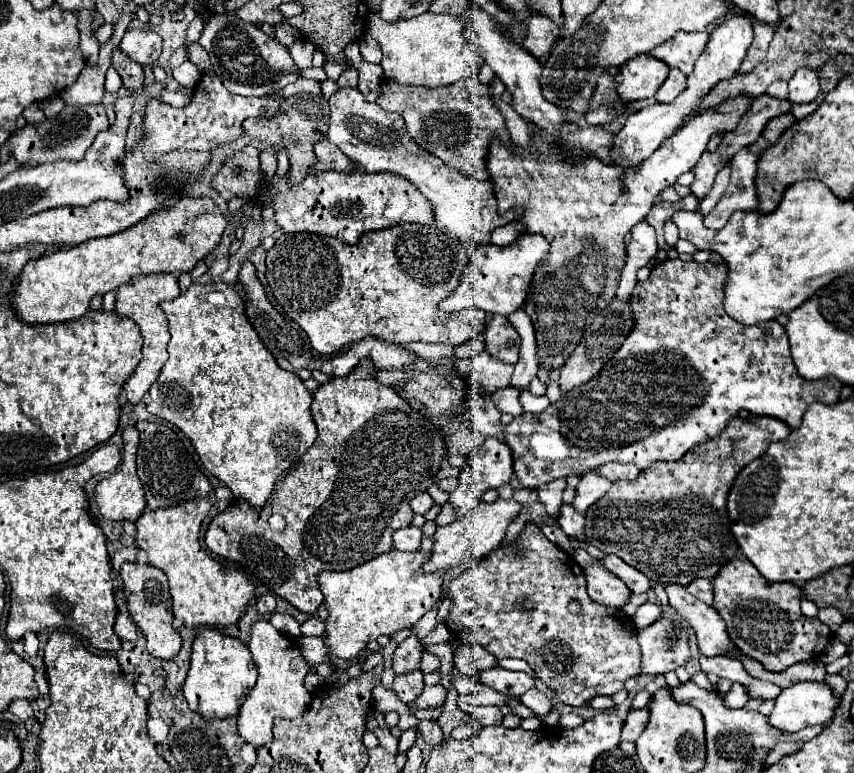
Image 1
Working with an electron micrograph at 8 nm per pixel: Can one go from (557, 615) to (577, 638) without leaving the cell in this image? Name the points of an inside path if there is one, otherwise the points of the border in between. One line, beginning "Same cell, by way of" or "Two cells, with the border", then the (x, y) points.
Same cell, by way of (567, 628)

